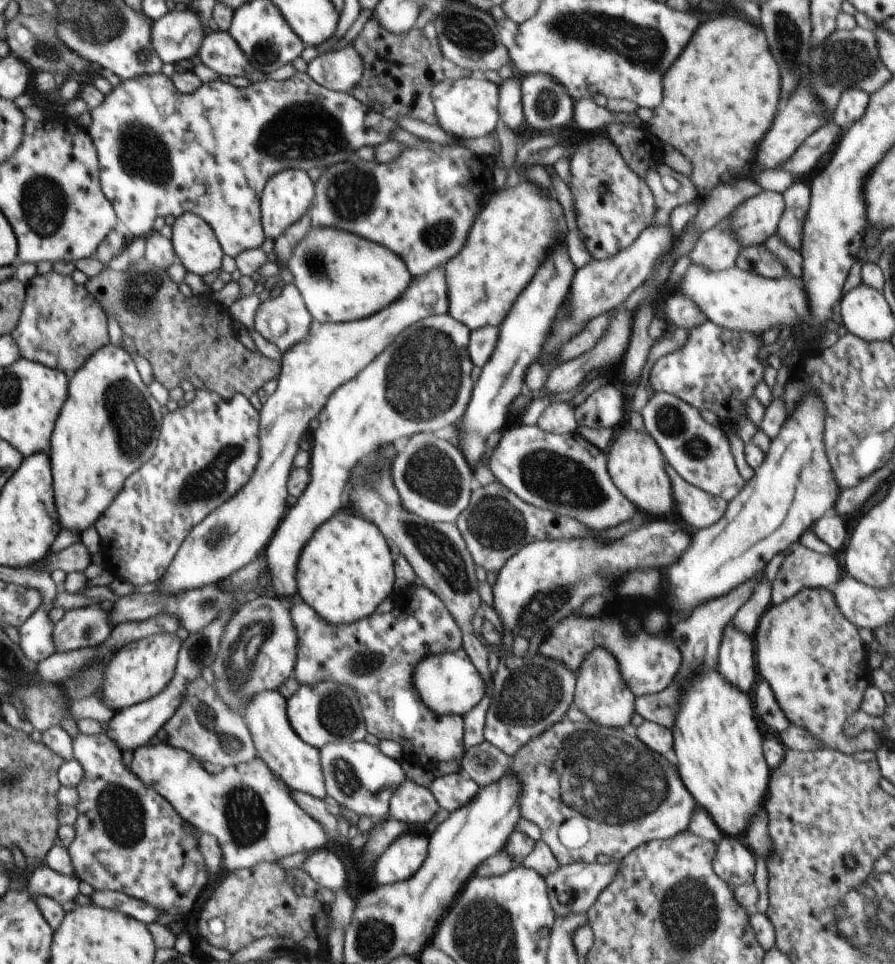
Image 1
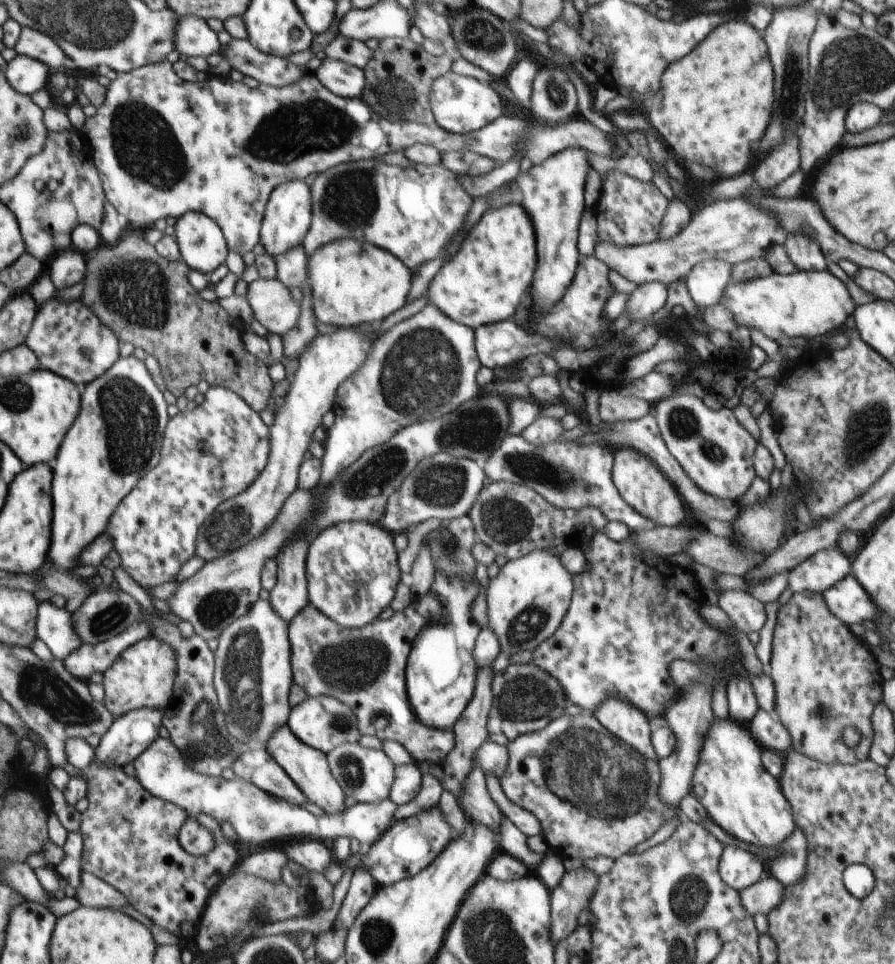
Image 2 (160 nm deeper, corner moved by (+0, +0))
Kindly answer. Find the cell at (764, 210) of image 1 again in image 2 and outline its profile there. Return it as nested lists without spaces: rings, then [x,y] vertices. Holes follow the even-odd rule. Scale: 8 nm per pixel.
[[[744,197],[722,200],[712,205],[700,206],[699,210],[693,213],[692,220],[678,236],[674,236],[672,240],[655,240],[649,244],[632,246],[630,248],[622,248],[616,244],[608,244],[608,242],[596,242],[594,250],[595,258],[604,262],[610,269],[616,270],[616,273],[622,277],[632,281],[637,285],[648,282],[662,282],[668,286],[671,283],[678,281],[681,277],[686,277],[692,266],[711,260],[712,258],[720,258],[726,260],[730,264],[745,262],[746,260],[765,258],[766,252],[775,245],[784,245],[786,242],[786,232],[782,230],[776,212],[768,212],[760,206],[752,206]]]

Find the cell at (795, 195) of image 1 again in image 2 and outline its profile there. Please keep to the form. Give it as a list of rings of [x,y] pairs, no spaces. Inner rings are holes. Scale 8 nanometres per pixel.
[[[788,234],[784,249],[792,264],[796,264],[798,271],[826,271],[827,260],[818,246],[816,240],[812,240],[806,234]]]

